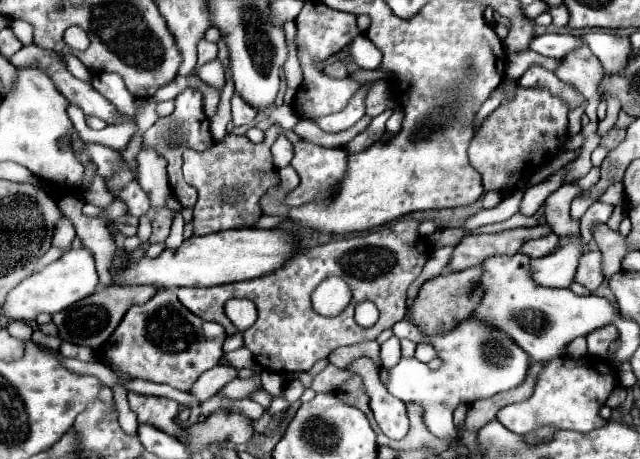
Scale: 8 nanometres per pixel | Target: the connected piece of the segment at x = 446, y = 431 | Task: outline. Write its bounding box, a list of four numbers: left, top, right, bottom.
[388,316,530,438]

